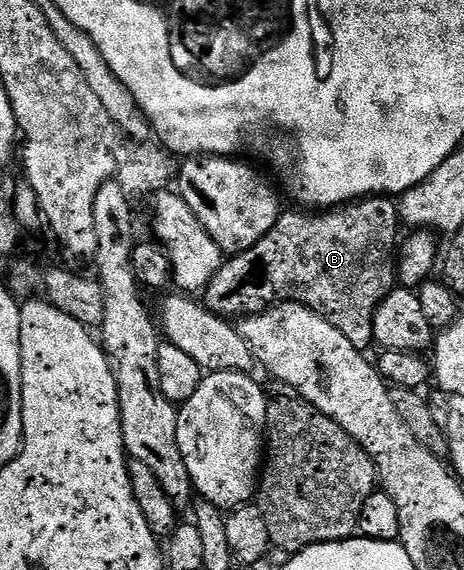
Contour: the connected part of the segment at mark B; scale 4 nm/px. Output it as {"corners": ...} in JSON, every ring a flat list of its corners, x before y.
{"corners":[[367,197,321,213,293,210,279,214,276,225,252,249,223,262,204,289,204,306,213,315,234,321,269,311,275,304,299,303,336,325,354,347,366,349,374,343,376,309,396,287,396,244,400,239,397,202,390,197]]}

